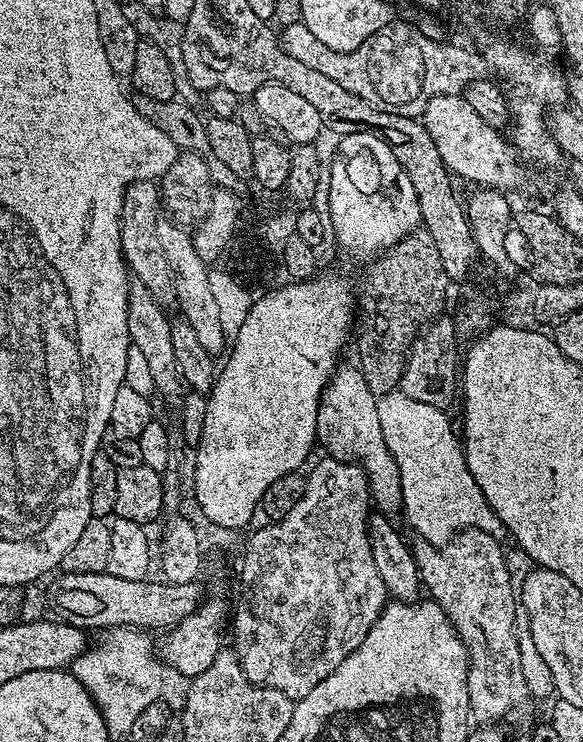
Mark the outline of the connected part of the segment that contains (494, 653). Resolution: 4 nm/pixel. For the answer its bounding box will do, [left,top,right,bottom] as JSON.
[414,528,530,726]

